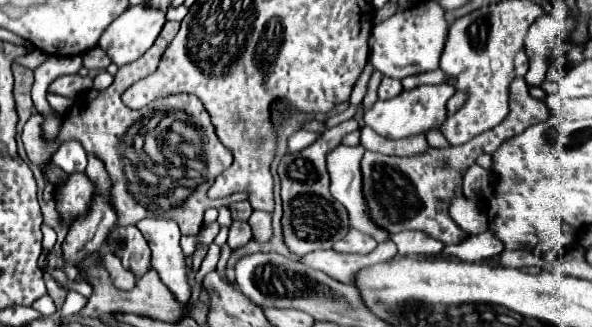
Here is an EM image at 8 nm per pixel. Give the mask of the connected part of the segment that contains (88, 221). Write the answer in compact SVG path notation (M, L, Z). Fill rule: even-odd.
M89 155L89 165L87 165L85 173L95 181L95 185L97 185L97 197L95 197L89 213L87 213L85 217L77 219L77 221L69 227L69 233L67 233L65 241L61 243L63 259L65 259L67 263L71 263L71 265L77 265L79 261L85 259L85 255L93 255L95 251L99 251L99 247L101 247L103 241L107 239L111 227L115 225L115 211L113 211L113 207L111 207L111 203L109 203L109 195L107 195L107 191L109 191L109 177L107 177L107 171L105 171L103 163L101 163L99 159L95 159L93 155Z

